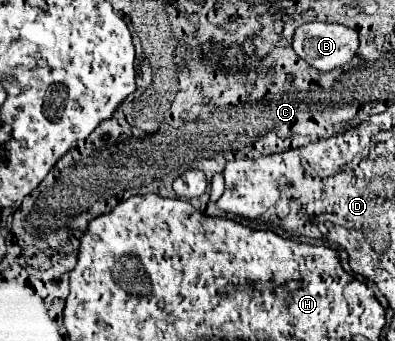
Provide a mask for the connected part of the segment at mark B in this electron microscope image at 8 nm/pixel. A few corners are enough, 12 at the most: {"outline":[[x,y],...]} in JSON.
{"outline":[[304,23],[294,51],[318,71],[348,63],[358,33]]}

